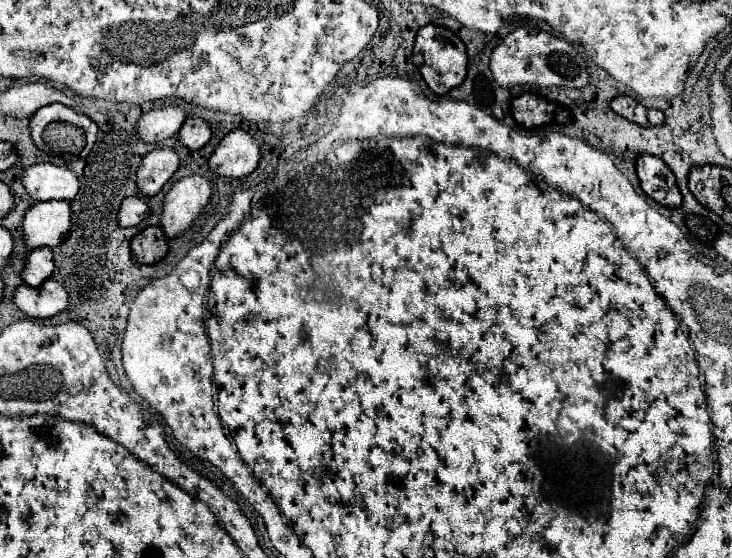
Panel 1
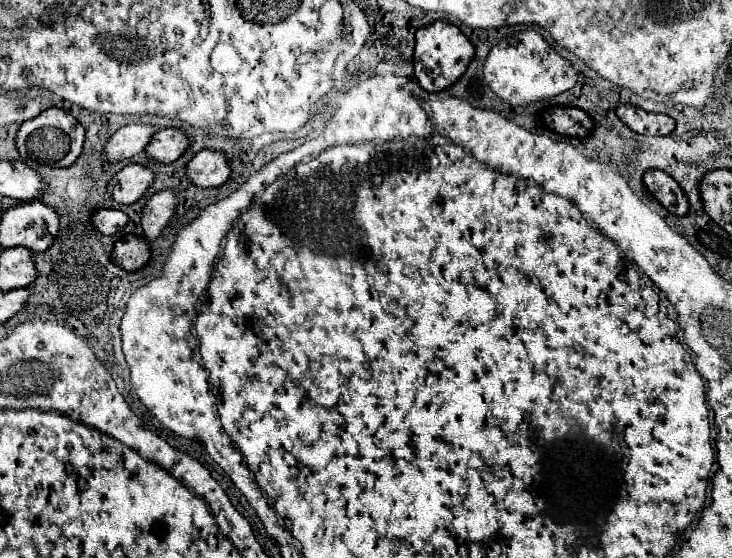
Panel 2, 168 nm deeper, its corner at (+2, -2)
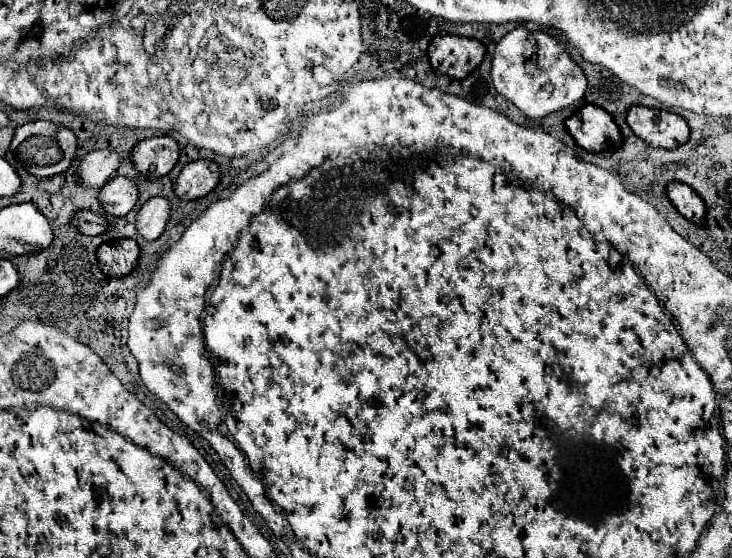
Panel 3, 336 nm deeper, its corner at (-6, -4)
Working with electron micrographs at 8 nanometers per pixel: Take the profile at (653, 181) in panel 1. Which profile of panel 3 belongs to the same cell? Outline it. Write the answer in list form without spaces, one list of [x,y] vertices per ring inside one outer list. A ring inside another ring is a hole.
[[[672,183],[672,185],[668,185],[668,197],[670,197],[672,205],[680,211],[680,215],[684,215],[688,221],[692,221],[696,225],[704,223],[706,205],[692,187],[688,187],[684,183]]]

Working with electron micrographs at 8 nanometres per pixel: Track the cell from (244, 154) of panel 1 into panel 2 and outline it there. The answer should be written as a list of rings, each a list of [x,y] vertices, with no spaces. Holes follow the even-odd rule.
[[[204,149],[188,163],[188,177],[198,187],[220,187],[228,181],[230,173],[230,161],[220,151]]]

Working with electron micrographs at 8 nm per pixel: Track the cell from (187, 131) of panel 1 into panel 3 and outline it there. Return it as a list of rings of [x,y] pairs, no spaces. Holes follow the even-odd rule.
[[[150,137],[136,143],[130,161],[140,175],[154,181],[172,171],[178,161],[178,143],[172,137]]]

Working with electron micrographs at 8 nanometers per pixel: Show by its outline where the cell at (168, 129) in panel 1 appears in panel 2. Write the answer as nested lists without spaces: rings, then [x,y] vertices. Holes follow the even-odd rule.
[[[130,123],[130,125],[124,125],[122,129],[118,129],[106,149],[104,149],[104,155],[110,159],[110,161],[122,161],[122,159],[130,159],[138,153],[142,153],[146,149],[146,145],[152,141],[152,135],[156,133],[156,127],[154,125],[148,125],[148,123]]]

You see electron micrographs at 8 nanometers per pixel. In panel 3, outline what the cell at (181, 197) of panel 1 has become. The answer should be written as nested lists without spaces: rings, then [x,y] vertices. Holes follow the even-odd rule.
[[[164,197],[148,199],[136,215],[136,231],[146,241],[154,241],[164,233],[168,215],[170,215],[170,205]]]

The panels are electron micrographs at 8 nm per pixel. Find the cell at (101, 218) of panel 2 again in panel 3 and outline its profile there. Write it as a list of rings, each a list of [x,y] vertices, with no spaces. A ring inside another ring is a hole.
[[[76,211],[72,217],[72,227],[82,235],[100,235],[108,231],[108,221],[92,211]]]

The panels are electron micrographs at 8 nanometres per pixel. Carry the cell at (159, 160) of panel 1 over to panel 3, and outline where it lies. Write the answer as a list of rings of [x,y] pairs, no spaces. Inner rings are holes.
[[[112,177],[98,193],[98,201],[112,217],[124,217],[136,203],[138,189],[134,181],[126,177]]]

